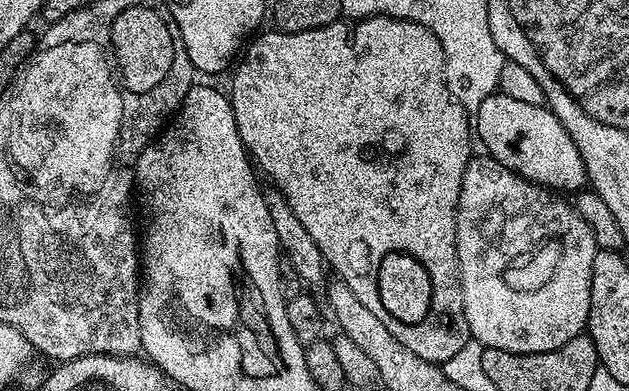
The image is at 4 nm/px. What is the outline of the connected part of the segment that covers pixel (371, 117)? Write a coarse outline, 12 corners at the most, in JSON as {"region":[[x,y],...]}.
{"region":[[406,18],[270,28],[253,165],[420,360],[471,341],[472,118]]}

